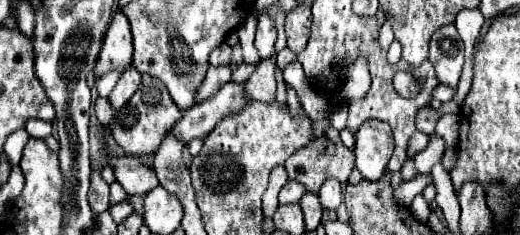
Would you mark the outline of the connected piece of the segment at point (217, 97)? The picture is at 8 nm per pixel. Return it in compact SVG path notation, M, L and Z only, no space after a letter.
M225 83L207 101L185 111L181 121L177 121L175 127L169 129L169 133L165 137L173 137L185 145L195 137L203 139L215 127L215 123L219 119L223 119L225 115L229 115L233 111L239 111L245 103L247 103L247 99L243 99L243 95L241 95L241 85Z

